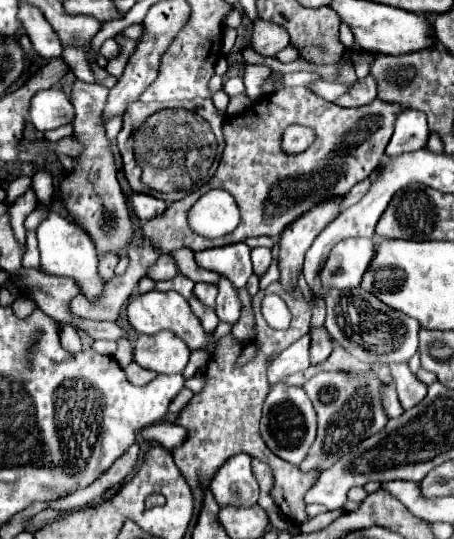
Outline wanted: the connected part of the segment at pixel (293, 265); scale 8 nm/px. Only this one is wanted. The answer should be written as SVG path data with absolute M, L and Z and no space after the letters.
M334 198L334 202L318 202L318 206L314 206L314 210L296 218L280 234L280 240L278 240L280 278L278 278L278 282L282 282L282 286L286 286L286 290L294 290L294 286L298 286L298 276L302 274L304 254L310 248L310 244L314 242L314 238L338 216L340 202L342 202L342 198Z

